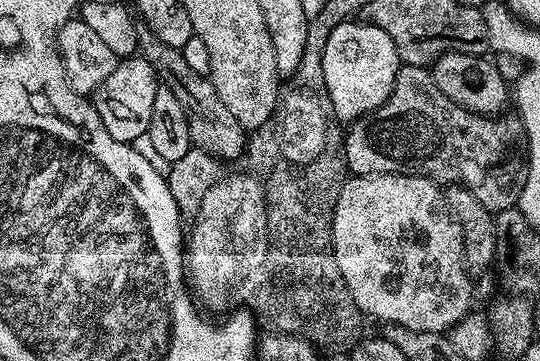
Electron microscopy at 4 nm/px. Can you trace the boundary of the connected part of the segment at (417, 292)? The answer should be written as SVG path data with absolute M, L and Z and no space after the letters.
M420 175L348 178L337 197L333 213L331 249L335 253L337 269L360 312L380 319L380 324L442 335L450 332L451 326L472 310L473 279L463 264L461 229L447 207L444 188L432 179Z

